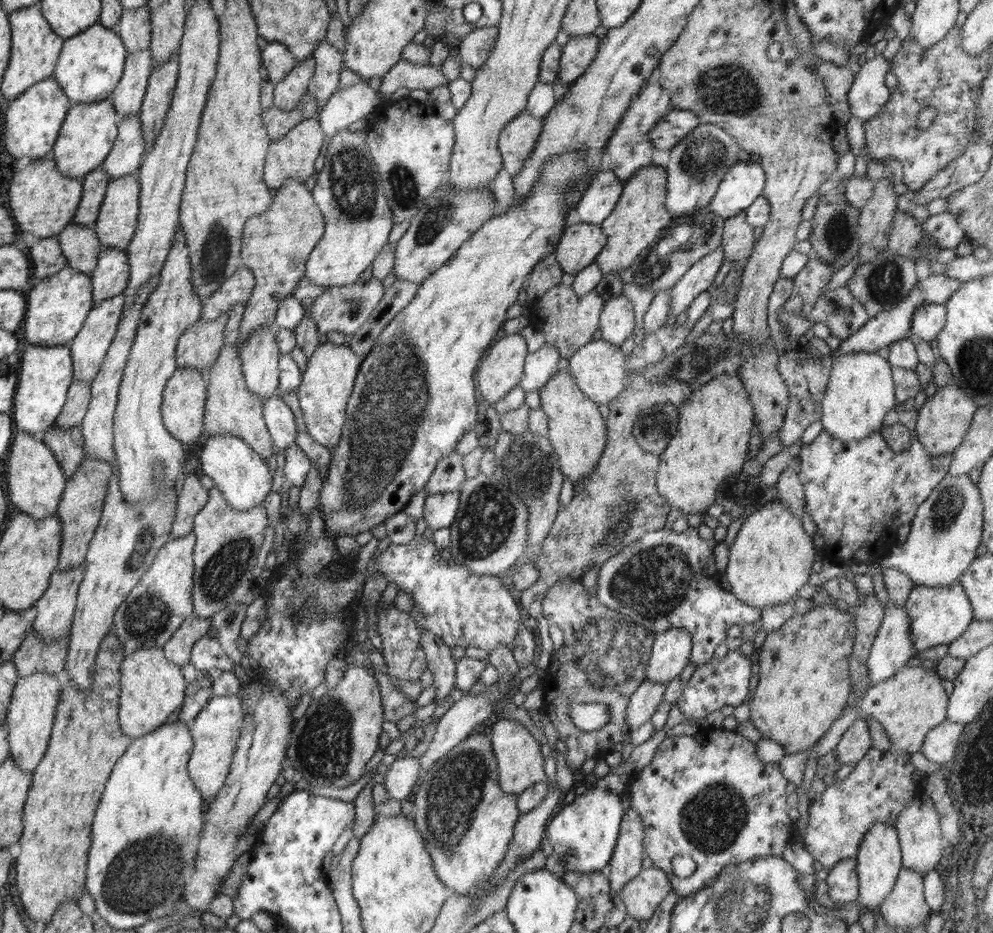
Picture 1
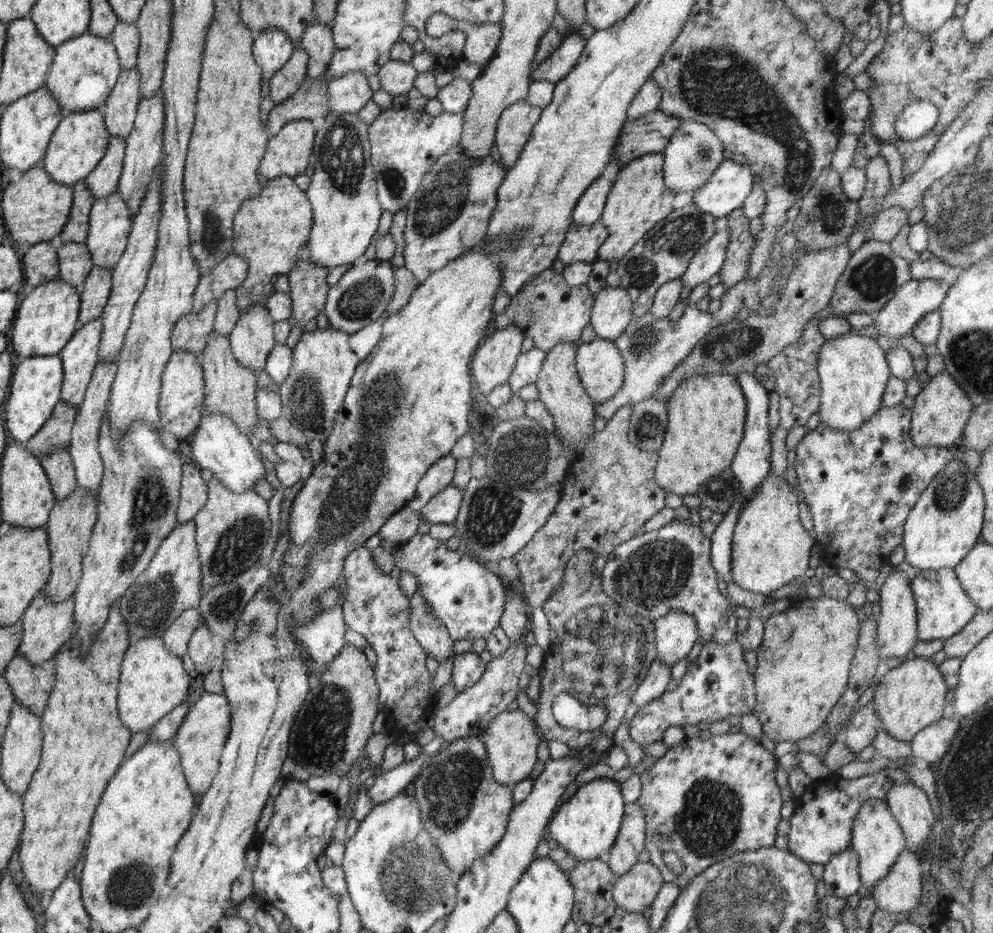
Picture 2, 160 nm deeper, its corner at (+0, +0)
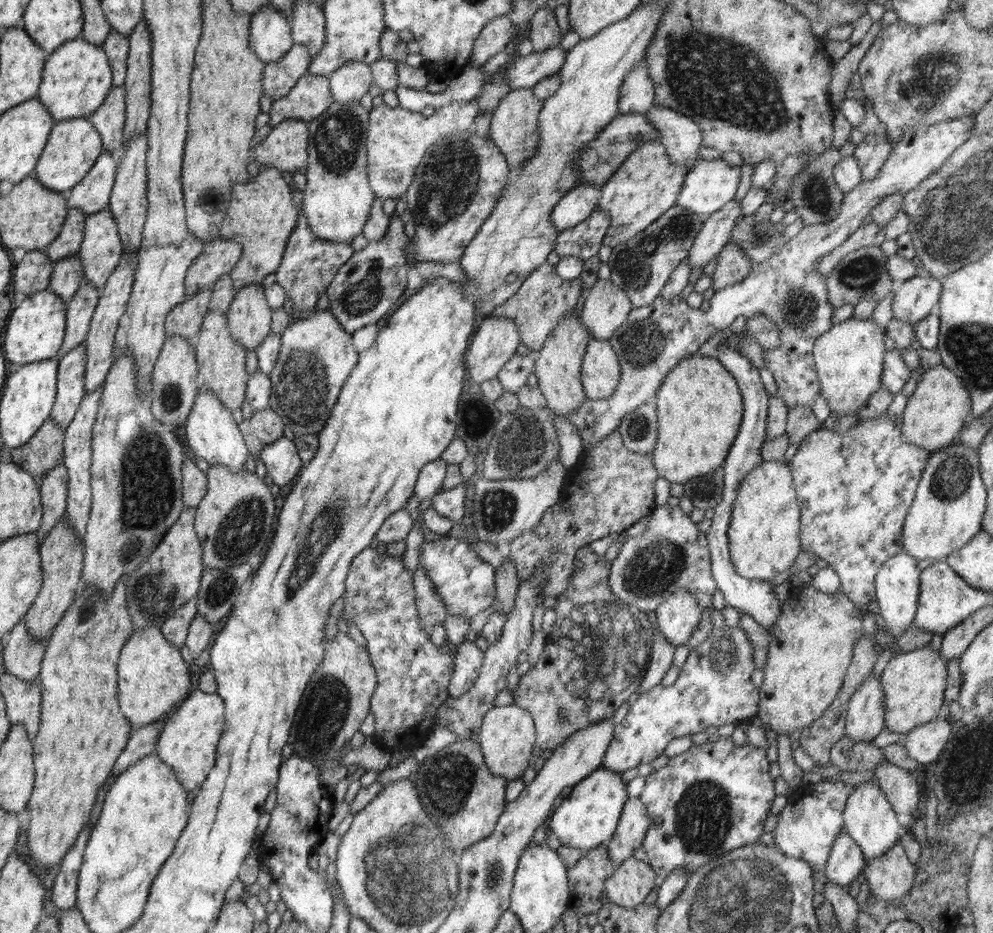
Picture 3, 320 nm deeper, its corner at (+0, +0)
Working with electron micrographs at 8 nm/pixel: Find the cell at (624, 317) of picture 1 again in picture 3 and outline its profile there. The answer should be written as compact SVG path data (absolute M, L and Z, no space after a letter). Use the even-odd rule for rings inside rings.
M598 279L584 302L581 319L592 338L606 341L633 307L624 290L610 280Z

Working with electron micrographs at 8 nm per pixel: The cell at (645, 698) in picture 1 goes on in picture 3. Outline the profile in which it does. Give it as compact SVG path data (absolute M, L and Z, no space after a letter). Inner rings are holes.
M645 612L648 624L652 628L651 653L650 662L647 664L647 669L643 681L639 685L638 691L640 694L650 690L654 685L661 684L662 678L666 671L672 666L672 656L674 656L675 646L663 637L663 634L658 630L656 624L655 612Z

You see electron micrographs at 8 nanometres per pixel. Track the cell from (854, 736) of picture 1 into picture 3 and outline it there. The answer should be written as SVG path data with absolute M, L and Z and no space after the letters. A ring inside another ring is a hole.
M873 672L858 685L847 706L846 737L870 743L884 730L885 694Z

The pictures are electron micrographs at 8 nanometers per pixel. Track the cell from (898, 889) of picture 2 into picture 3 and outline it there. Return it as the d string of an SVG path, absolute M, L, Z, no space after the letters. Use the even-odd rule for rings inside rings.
M896 841L886 854L867 862L862 878L868 881L869 890L875 897L897 901L908 896L914 885L914 866L906 857L900 841Z

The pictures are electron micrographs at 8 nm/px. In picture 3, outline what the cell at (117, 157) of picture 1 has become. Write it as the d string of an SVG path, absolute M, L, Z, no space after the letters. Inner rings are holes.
M104 150L85 177L68 190L66 208L84 210L87 216L109 208L116 174L116 155L110 150Z

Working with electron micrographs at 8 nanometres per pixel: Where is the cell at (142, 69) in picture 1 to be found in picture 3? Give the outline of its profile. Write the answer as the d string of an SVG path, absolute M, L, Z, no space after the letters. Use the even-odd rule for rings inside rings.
M114 86L104 102L86 120L100 133L103 150L122 148L126 126L125 88Z

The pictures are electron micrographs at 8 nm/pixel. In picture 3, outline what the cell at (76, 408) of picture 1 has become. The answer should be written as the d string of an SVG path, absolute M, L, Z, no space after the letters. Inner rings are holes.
M49 417L26 444L10 450L9 461L30 473L39 486L48 470L63 463L64 430Z

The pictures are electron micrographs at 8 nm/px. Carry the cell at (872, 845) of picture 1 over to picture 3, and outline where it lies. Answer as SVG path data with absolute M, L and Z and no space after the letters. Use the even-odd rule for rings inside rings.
M874 781L858 783L854 787L845 802L843 823L845 831L861 848L865 856L865 866L868 861L881 857L881 854L886 854L896 841L900 841L900 837L905 832L904 827L898 823L898 816L892 805Z

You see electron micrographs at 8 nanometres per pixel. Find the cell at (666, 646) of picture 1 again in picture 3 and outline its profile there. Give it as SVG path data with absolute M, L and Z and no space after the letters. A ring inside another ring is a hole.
M680 589L678 594L668 596L655 610L658 630L675 648L687 644L692 632L702 618L701 609L694 596L686 589Z

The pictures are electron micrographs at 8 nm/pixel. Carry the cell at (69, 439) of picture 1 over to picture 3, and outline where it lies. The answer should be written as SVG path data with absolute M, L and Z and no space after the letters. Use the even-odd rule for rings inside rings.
M63 463L48 470L39 485L42 500L42 524L35 532L39 545L54 528L54 524L65 516L68 500L68 472Z

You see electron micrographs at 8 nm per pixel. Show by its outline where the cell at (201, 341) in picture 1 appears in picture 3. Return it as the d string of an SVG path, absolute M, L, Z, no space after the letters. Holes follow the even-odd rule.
M212 288L200 289L190 298L184 299L174 306L165 318L165 333L186 337L192 341L196 339L201 329L204 315L209 309Z

